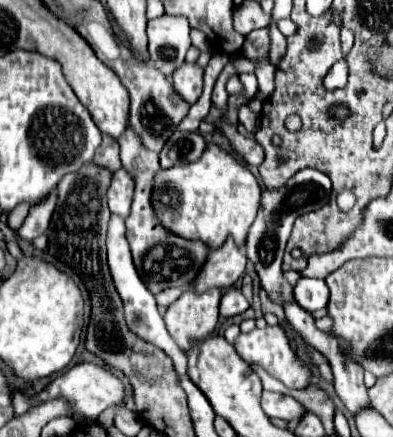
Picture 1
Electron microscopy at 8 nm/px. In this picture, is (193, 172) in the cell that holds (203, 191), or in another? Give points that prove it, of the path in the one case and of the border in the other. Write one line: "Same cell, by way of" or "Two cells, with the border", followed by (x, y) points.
Same cell, by way of (196, 182)

